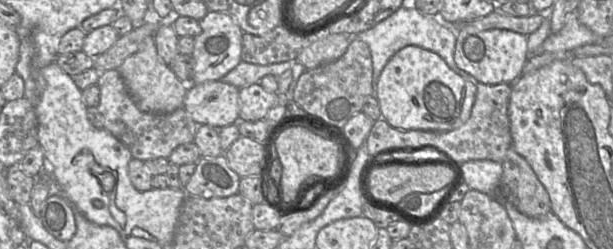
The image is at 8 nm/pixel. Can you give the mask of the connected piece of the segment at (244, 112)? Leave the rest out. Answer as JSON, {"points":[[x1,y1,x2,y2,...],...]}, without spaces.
{"points":[[259,83,239,90,239,121,265,120,270,109,277,103,278,93,268,92]]}

